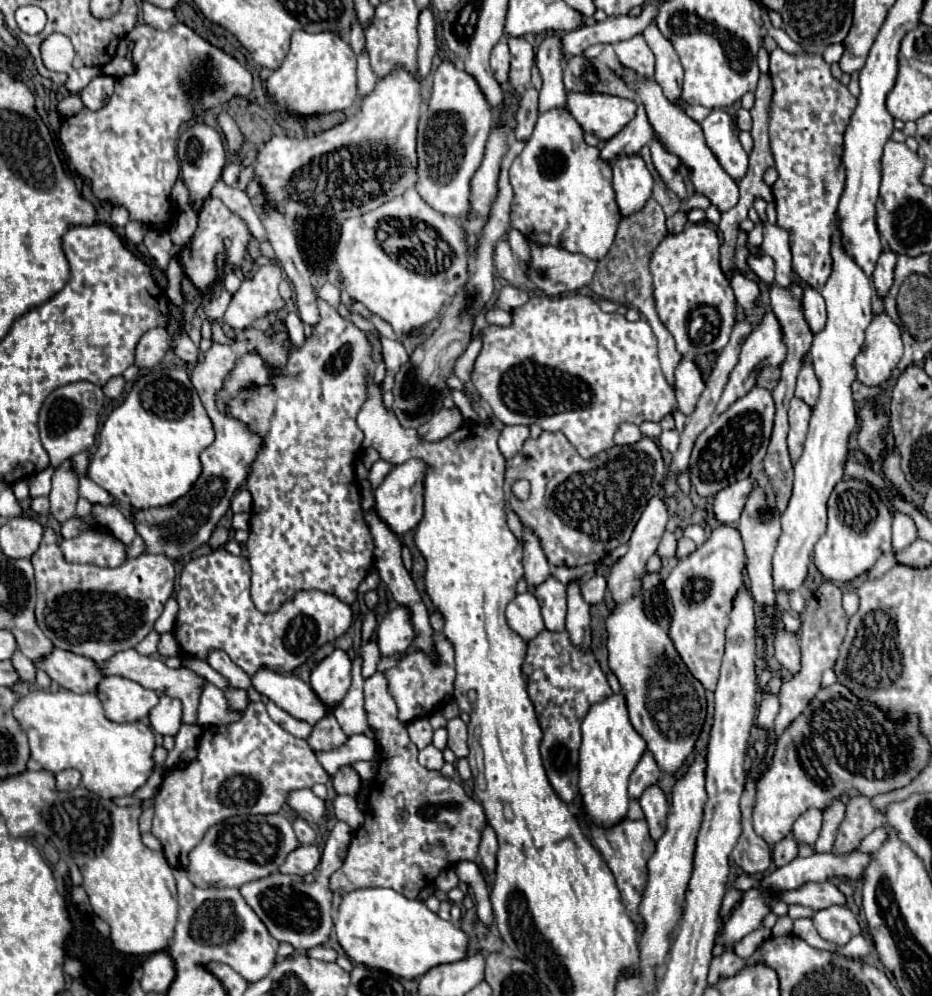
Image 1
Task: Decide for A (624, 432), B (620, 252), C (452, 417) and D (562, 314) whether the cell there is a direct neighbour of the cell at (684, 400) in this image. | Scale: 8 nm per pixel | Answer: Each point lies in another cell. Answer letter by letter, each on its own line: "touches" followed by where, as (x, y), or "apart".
A: apart
B: touches (675, 369)
C: apart
D: touches (675, 397)

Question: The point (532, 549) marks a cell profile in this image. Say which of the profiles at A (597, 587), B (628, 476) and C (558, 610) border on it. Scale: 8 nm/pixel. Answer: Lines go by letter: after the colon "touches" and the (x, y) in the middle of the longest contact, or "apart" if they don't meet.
A: apart
B: touches (540, 546)
C: touches (541, 583)

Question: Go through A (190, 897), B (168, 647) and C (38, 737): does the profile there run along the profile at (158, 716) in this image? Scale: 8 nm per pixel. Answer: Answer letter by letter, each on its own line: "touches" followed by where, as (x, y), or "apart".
A: apart
B: apart
C: touches (151, 728)

